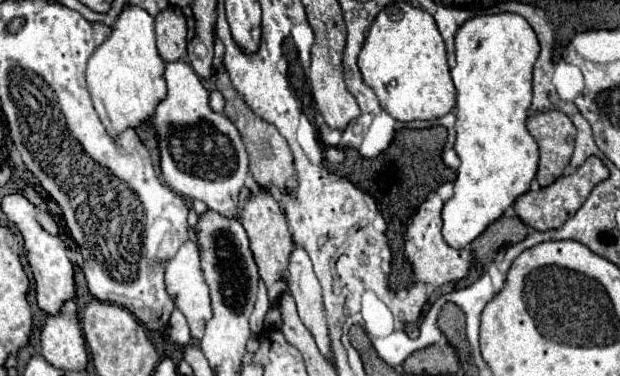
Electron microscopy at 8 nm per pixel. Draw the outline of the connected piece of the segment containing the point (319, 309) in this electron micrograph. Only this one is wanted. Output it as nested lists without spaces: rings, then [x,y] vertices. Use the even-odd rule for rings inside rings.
[[[294,245],[290,253],[290,263],[286,269],[288,287],[296,299],[298,315],[308,331],[314,335],[316,345],[324,357],[332,357],[330,335],[326,325],[326,311],[322,303],[322,287],[314,275],[312,261],[304,247]]]

